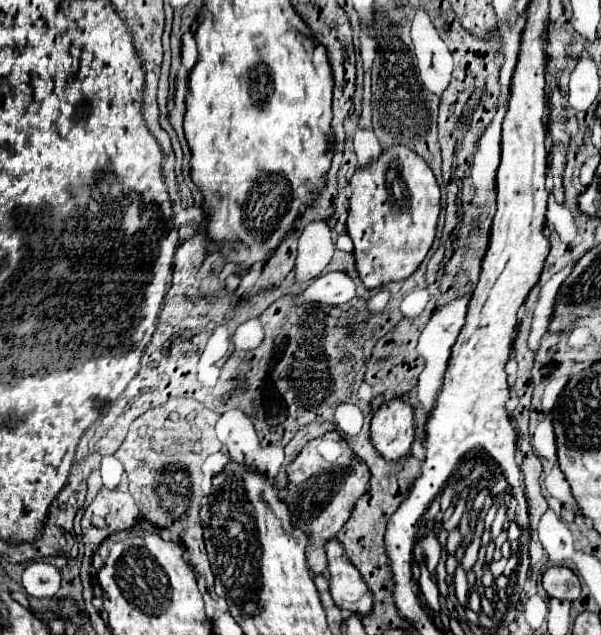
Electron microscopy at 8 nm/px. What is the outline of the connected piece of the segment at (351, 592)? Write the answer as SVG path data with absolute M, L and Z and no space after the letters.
M338 540L326 544L328 570L330 570L330 594L338 608L368 614L372 608L372 592L364 584L360 572L352 566L350 558L344 552L344 546Z

